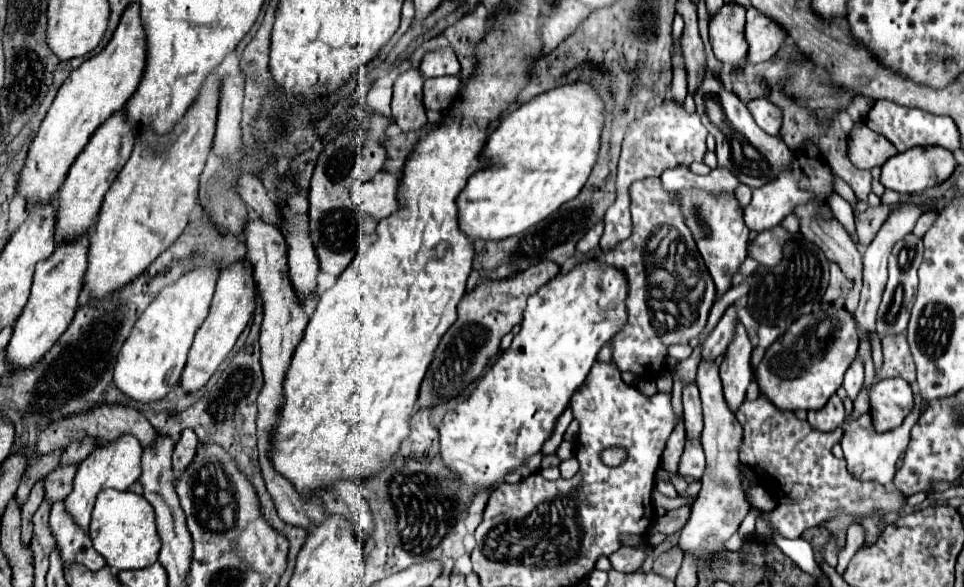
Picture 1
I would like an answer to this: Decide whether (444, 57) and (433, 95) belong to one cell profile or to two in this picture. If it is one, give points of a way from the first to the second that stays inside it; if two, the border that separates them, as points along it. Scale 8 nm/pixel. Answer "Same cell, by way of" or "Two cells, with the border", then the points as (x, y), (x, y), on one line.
Two cells, with the border (425, 80), (444, 78), (445, 76), (459, 76)

